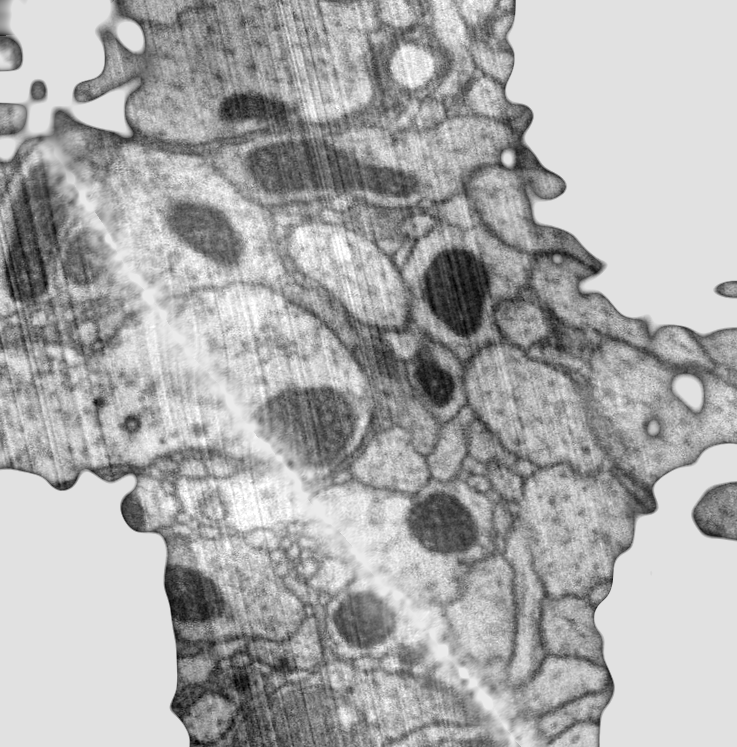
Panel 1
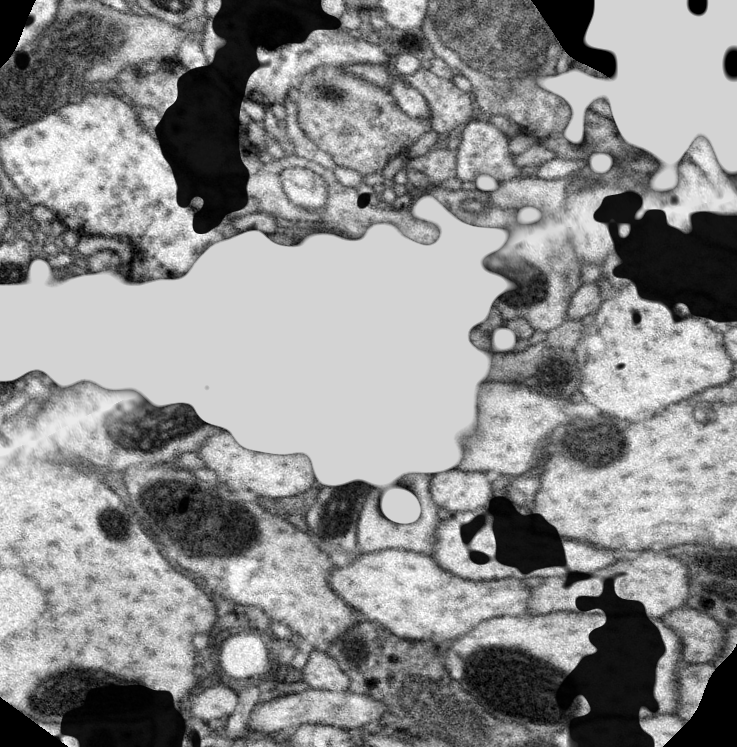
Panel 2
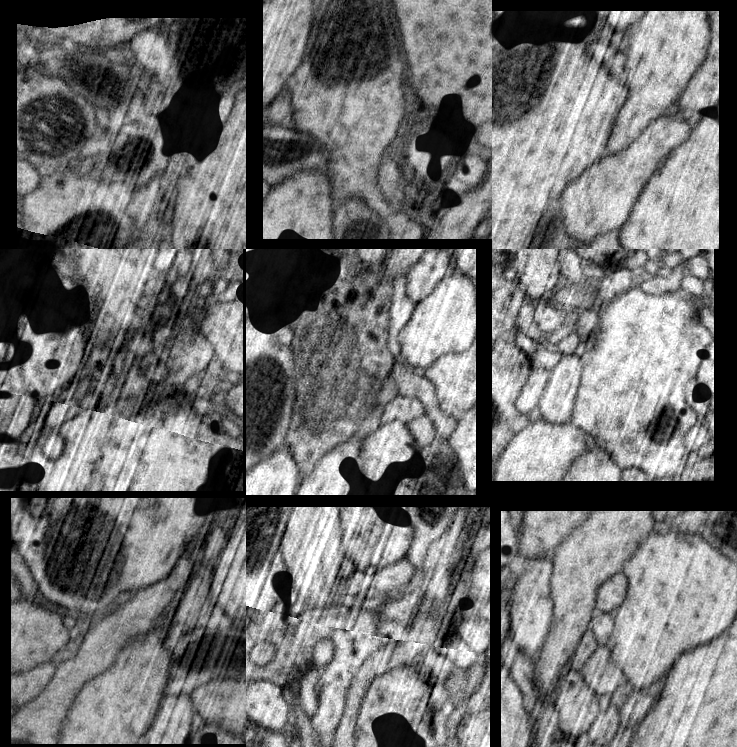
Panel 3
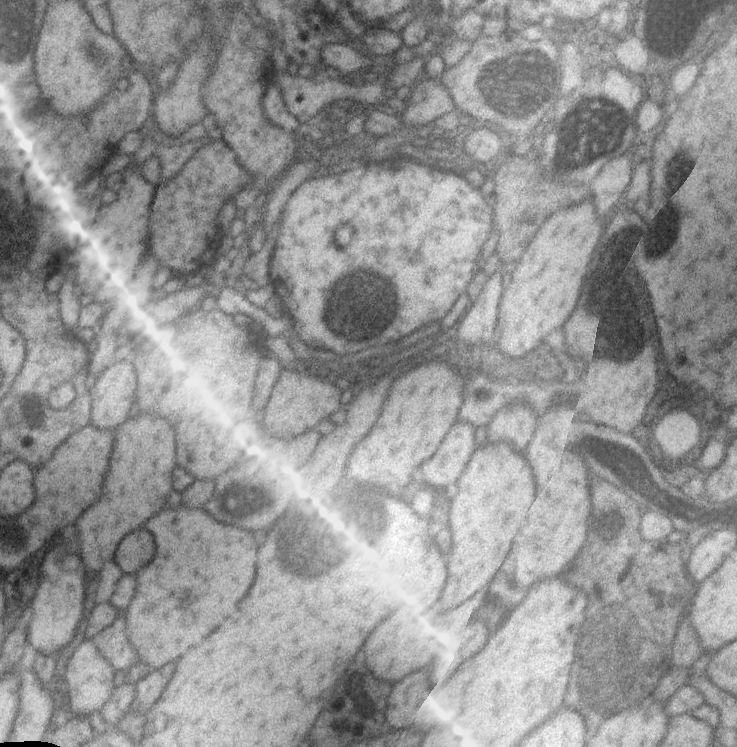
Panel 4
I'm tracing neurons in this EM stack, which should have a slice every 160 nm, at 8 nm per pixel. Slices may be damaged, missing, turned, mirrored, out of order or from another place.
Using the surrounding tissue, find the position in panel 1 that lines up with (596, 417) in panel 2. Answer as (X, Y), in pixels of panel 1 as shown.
(584, 448)

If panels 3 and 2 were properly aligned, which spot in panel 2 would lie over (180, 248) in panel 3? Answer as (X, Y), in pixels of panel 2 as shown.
(103, 497)

